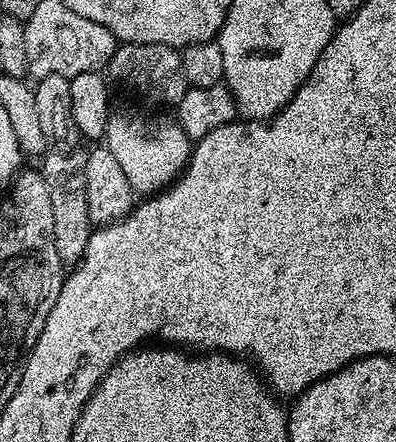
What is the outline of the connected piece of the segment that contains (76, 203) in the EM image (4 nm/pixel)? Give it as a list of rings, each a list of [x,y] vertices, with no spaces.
[[[82,149],[71,151],[49,150],[39,160],[38,170],[50,189],[50,209],[54,213],[54,249],[65,265],[79,264],[86,253],[94,224],[90,217],[90,207],[86,205],[86,157],[88,151]]]

